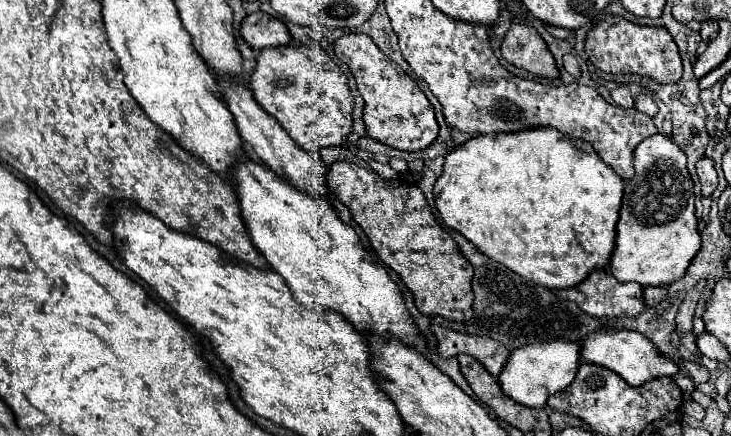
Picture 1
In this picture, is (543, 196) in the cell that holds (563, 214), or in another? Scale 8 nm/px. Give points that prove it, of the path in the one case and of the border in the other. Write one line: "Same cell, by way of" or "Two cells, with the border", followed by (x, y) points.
Same cell, by way of (551, 208)

